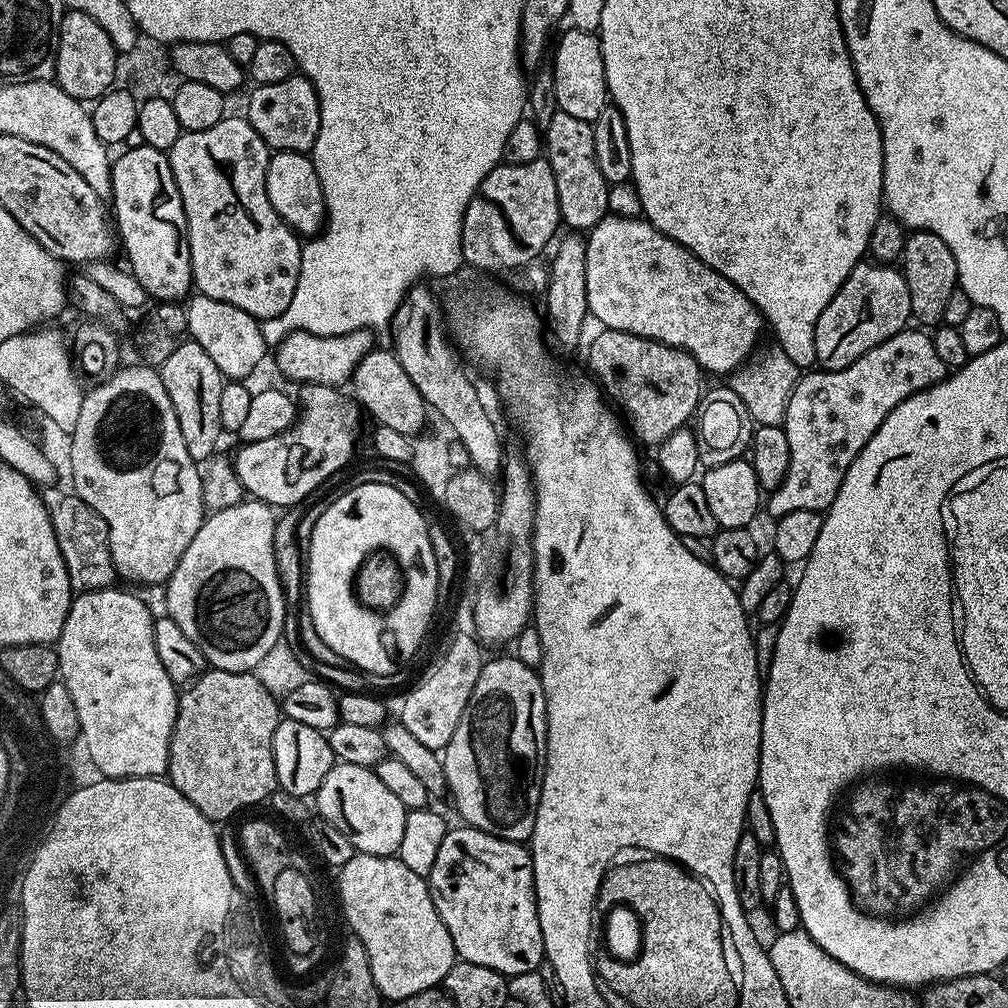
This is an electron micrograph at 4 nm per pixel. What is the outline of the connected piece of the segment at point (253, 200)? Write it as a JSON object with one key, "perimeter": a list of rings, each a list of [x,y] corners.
{"perimeter":[[[228,114],[210,126],[210,130],[181,131],[178,142],[174,142],[166,155],[186,214],[195,291],[219,302],[230,303],[259,322],[282,314],[286,306],[290,306],[290,298],[294,298],[294,286],[298,286],[302,240],[281,218],[278,210],[270,206],[266,194],[268,143],[243,115]]]}

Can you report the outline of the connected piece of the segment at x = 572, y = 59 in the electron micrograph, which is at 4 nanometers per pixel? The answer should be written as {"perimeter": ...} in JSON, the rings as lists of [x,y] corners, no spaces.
{"perimeter":[[[572,28],[559,40],[560,37],[554,44],[556,57],[550,60],[554,74],[554,94],[558,94],[558,109],[574,118],[592,122],[598,118],[598,114],[610,100],[602,62],[600,37],[595,31],[583,32],[580,28]]]}

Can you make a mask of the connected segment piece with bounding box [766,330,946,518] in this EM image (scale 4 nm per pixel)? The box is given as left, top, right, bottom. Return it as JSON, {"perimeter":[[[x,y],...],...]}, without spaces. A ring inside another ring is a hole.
{"perimeter":[[[905,330],[886,342],[874,346],[858,362],[850,362],[842,370],[826,372],[808,370],[790,394],[784,423],[786,442],[790,442],[790,466],[786,478],[771,489],[766,510],[772,518],[794,510],[814,510],[823,513],[831,508],[846,470],[858,458],[862,446],[886,422],[890,410],[907,396],[926,390],[943,380],[946,367],[934,350],[932,336],[924,330]]]}

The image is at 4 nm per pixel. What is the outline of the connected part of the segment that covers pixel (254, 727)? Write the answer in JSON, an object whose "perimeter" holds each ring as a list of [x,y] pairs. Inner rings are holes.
{"perimeter":[[[205,670],[179,693],[176,721],[170,738],[167,779],[199,812],[213,822],[228,820],[235,812],[260,804],[277,791],[274,770],[274,730],[280,725],[282,708],[277,697],[258,682],[252,672]]]}

